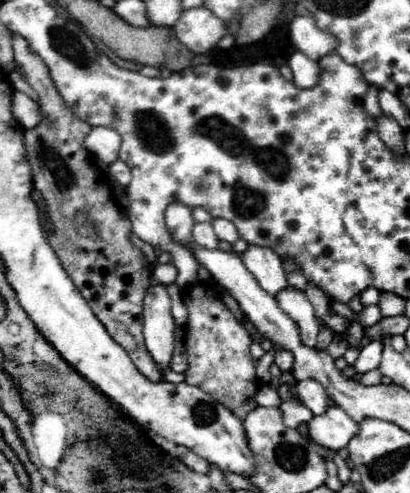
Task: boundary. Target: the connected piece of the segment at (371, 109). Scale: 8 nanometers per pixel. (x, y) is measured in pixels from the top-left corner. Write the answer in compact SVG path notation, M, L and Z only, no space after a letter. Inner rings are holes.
M369 85L369 91L365 95L365 113L369 117L373 117L373 119L377 119L377 117L383 115L383 111L379 107L379 87Z

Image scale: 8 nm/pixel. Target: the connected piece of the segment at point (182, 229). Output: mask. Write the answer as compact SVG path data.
M171 203L165 211L165 221L173 239L181 245L187 245L191 239L191 229L195 225L191 207L185 207L183 203Z

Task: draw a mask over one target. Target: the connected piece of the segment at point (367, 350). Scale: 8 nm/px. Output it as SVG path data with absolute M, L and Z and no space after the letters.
M373 341L369 345L365 345L357 357L357 363L353 365L355 373L367 373L371 369L377 369L379 361L381 361L381 351L383 351L383 343L381 341Z

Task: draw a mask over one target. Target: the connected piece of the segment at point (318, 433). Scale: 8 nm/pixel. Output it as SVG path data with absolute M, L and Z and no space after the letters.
M331 407L327 413L313 417L307 425L313 441L333 451L345 449L359 431L359 425L339 407Z

